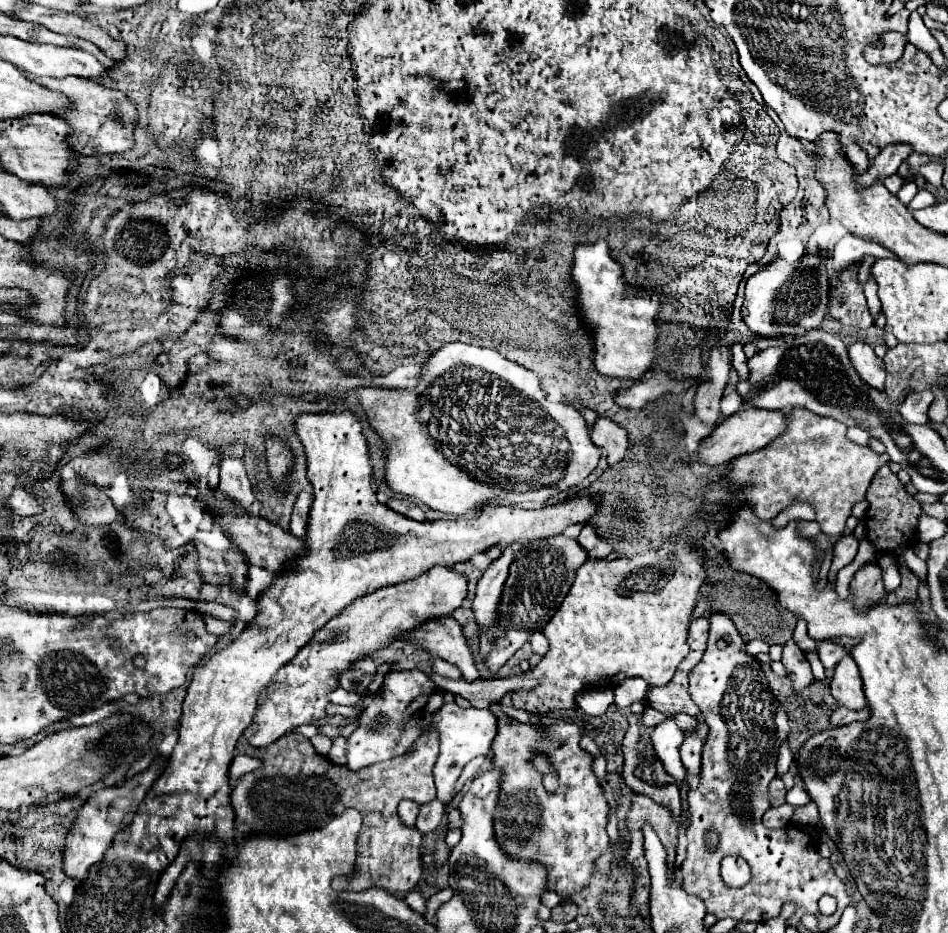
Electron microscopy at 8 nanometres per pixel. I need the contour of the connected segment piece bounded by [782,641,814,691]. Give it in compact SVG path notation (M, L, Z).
M786 641L782 663L784 663L788 677L792 679L796 691L806 687L814 679L814 675L810 671L810 663L806 661L806 655L800 651L800 647L794 641Z

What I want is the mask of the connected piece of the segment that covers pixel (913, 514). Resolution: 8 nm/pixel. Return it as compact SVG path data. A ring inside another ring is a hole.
M888 465L880 467L878 473L874 475L868 491L866 491L866 501L870 503L866 511L866 529L868 529L868 539L878 551L894 551L896 555L908 547L910 541L914 541L916 535L916 519L922 513L920 503L906 493L904 485L900 479L890 471ZM886 519L886 521L884 521ZM894 533L894 535L892 535Z

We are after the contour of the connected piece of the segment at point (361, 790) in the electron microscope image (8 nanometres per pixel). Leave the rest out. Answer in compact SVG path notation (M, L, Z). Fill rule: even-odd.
M434 731L424 733L406 755L370 765L362 771L350 771L344 765L340 767L324 757L318 757L312 743L300 733L288 733L262 749L256 749L248 743L238 743L236 749L242 755L262 761L262 767L238 779L230 795L236 813L234 823L238 835L250 835L256 831L294 835L300 831L318 829L344 809L354 807L364 819L358 837L354 877L352 881L346 881L344 877L336 879L334 889L364 891L368 887L382 887L390 893L396 893L398 889L408 891L418 885L424 873L420 859L422 833L402 825L396 807L402 799L428 803L436 797L432 767L438 757L438 735Z

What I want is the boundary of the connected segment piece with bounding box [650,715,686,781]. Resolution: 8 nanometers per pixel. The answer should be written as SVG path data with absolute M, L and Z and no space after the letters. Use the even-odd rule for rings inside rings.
M666 715L664 721L654 727L650 739L652 739L652 745L658 753L658 759L662 761L664 769L678 781L686 779L686 771L684 771L684 765L682 765L680 753L678 753L678 747L682 743L682 731L676 725L674 717Z

